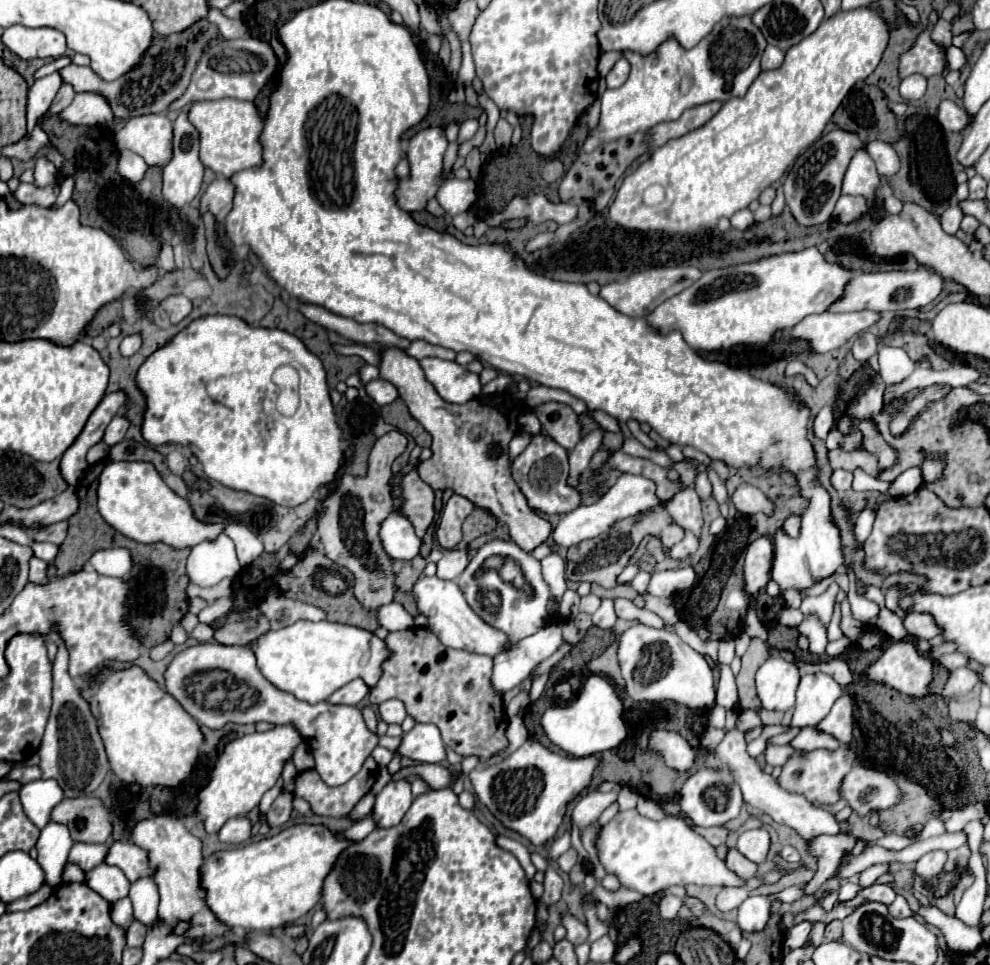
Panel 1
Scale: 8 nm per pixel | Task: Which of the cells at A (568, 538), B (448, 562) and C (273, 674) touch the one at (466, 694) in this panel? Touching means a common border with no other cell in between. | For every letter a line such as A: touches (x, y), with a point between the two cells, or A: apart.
A: apart
B: apart
C: touches (382, 663)

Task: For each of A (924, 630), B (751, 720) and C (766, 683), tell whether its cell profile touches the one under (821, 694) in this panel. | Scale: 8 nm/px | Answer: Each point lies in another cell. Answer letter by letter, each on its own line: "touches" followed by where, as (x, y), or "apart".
A: apart
B: apart
C: touches (795, 692)

